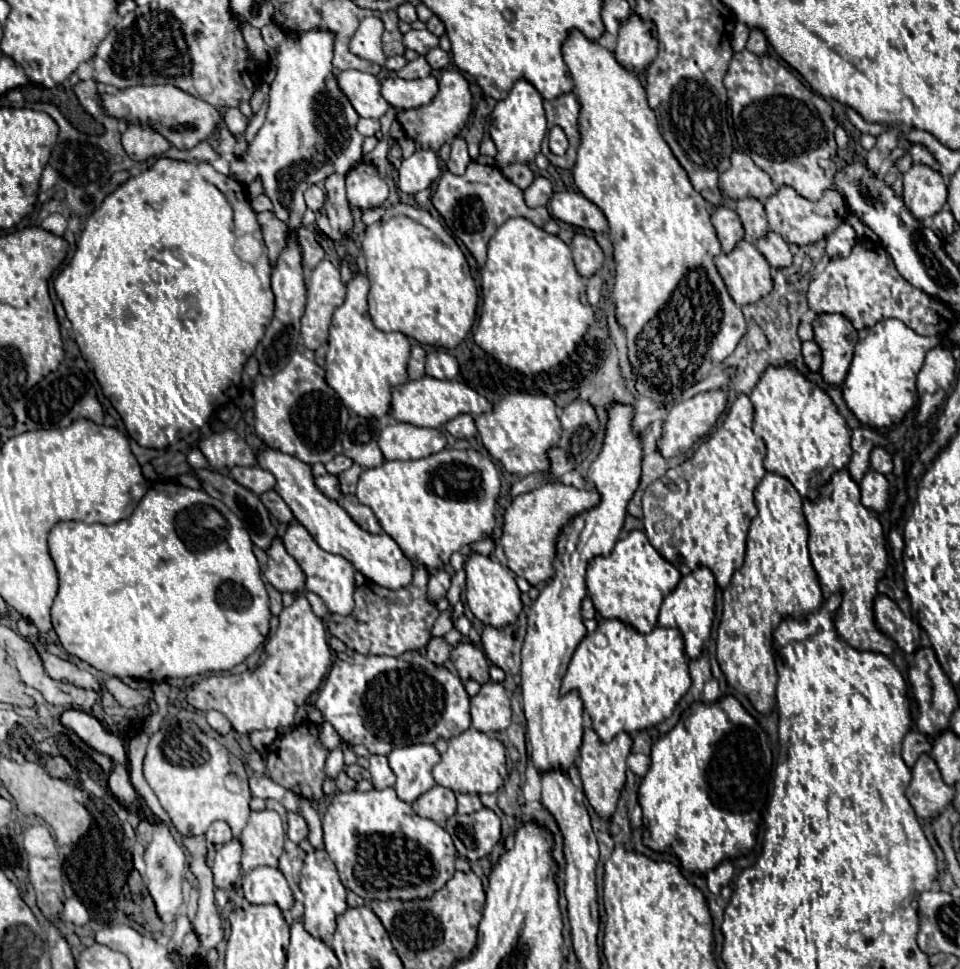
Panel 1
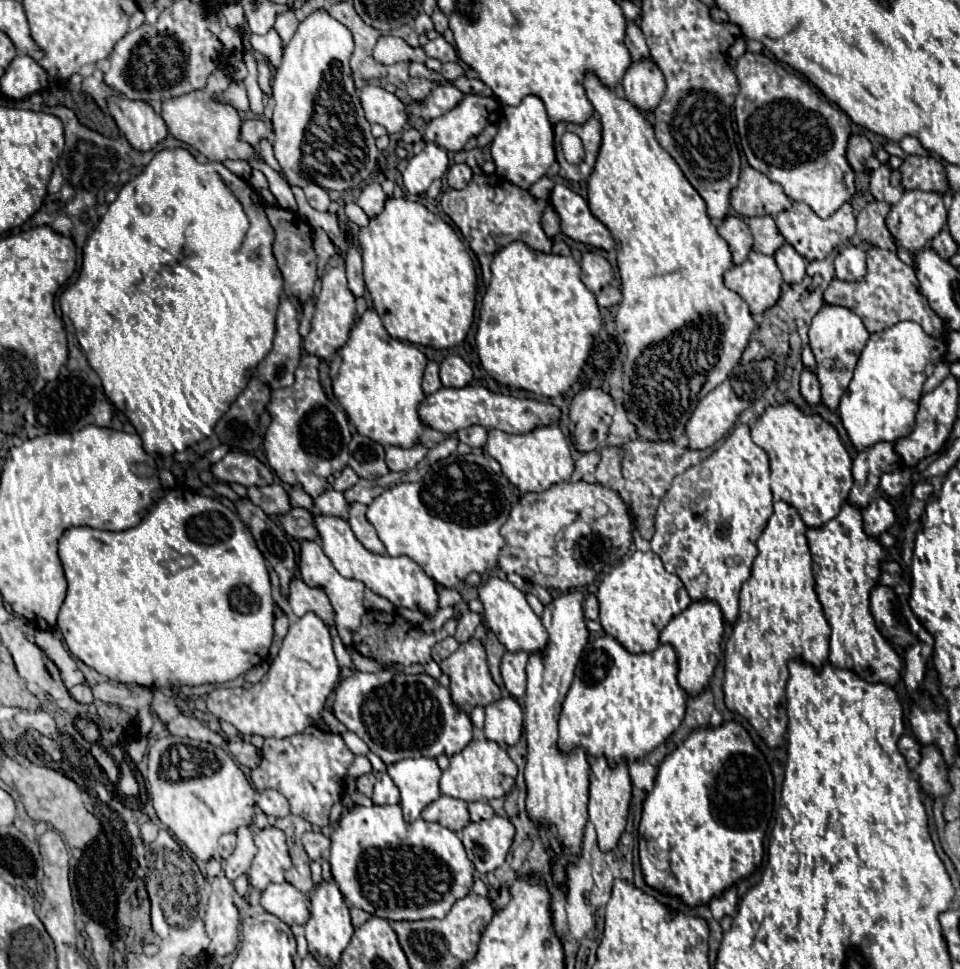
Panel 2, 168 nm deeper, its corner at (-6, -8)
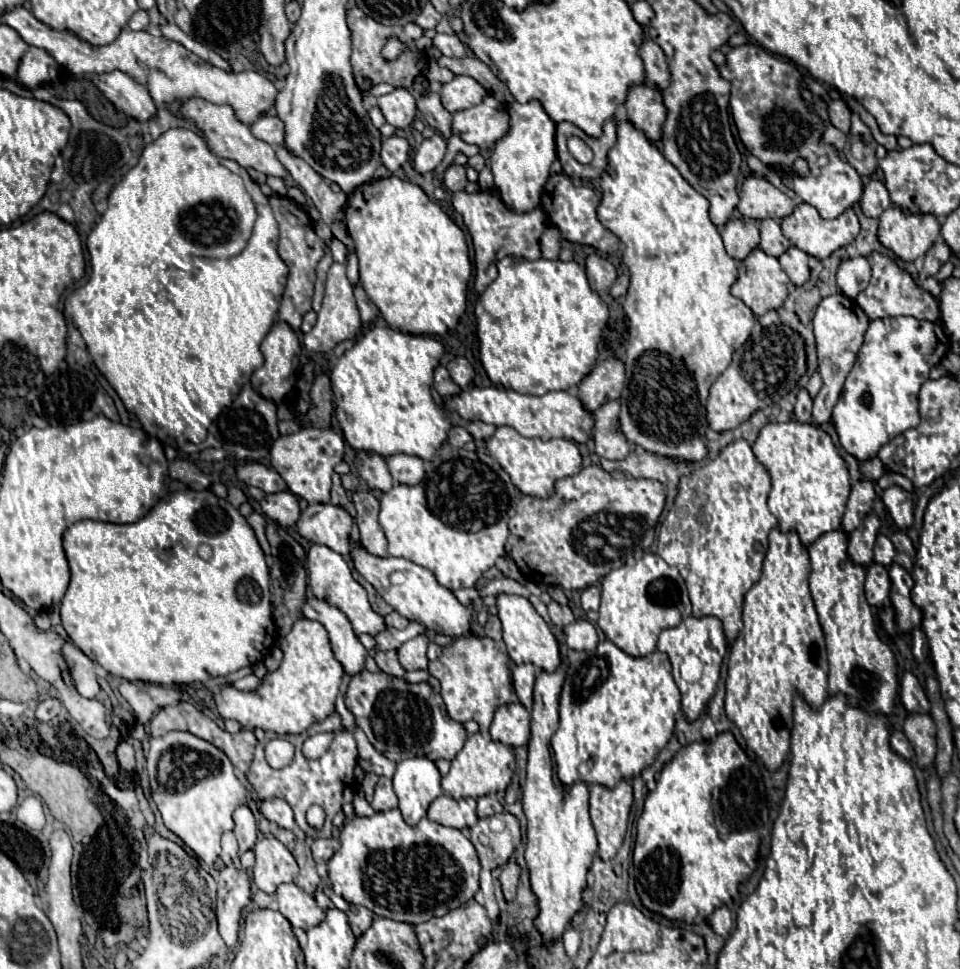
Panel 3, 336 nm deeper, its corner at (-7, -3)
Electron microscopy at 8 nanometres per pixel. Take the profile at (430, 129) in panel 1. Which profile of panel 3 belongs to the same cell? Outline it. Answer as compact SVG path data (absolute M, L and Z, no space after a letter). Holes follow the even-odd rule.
M485 95L479 105L453 113L451 127L455 135L459 135L465 143L473 143L481 149L487 149L507 133L507 107L499 103L493 95Z

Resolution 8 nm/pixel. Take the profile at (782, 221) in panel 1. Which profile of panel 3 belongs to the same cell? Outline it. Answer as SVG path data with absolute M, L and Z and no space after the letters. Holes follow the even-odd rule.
M799 203L795 207L795 211L787 217L781 219L781 229L783 229L783 235L795 245L799 247L801 251L805 251L807 255L813 255L817 259L825 259L829 257L835 249L843 247L843 245L849 245L857 235L859 235L859 219L855 215L853 209L847 209L845 213L841 213L839 217L835 219L823 219L815 207L807 205L807 203Z

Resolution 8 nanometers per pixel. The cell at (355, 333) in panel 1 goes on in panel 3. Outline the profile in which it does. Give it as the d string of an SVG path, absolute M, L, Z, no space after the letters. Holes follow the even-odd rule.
M371 327L331 369L335 413L345 441L357 451L375 451L383 457L407 453L431 459L451 427L449 415L431 395L433 369L441 355L443 345L433 337Z

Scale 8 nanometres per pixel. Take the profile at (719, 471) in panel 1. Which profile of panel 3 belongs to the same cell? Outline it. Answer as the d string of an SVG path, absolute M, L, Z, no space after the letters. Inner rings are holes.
M737 439L723 447L719 455L709 461L707 465L691 471L689 479L679 479L677 497L673 509L667 513L665 521L661 523L657 553L671 565L675 565L681 577L687 583L689 599L693 603L693 615L715 615L721 619L725 637L735 641L739 631L743 629L741 609L743 597L749 587L761 577L761 565L767 551L767 535L769 529L777 525L777 519L771 515L767 507L767 495L771 491L771 477L769 471L755 459L751 445L745 439Z

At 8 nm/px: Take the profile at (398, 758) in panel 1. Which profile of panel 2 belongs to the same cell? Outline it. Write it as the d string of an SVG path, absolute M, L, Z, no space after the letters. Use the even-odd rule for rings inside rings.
M406 758L388 766L388 776L400 790L400 808L406 822L420 818L420 812L440 798L440 774L434 758Z

